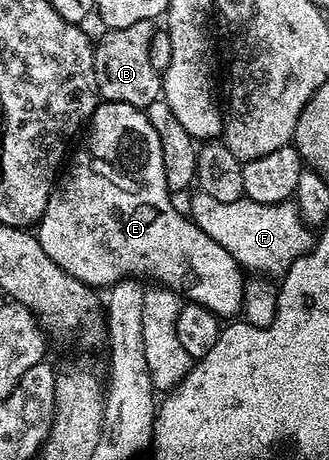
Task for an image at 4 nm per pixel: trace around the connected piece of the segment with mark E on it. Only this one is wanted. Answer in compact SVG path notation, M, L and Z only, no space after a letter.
M101 102L96 108L96 112L92 114L91 119L86 124L86 134L83 136L84 144L76 151L76 160L67 168L66 174L63 176L62 182L53 190L50 201L46 205L43 217L38 221L38 238L42 249L49 257L55 261L64 272L73 275L76 279L80 279L83 283L87 283L93 289L111 288L113 284L119 283L132 276L149 275L157 284L163 285L165 288L181 289L184 287L183 294L187 296L193 303L200 303L208 311L214 312L218 317L224 315L232 315L228 317L236 317L241 314L244 305L244 286L246 284L245 272L239 261L235 259L226 249L222 247L216 240L212 240L206 232L194 223L191 218L186 217L185 212L180 212L178 208L172 204L174 199L173 192L169 191L166 185L166 169L162 165L162 141L158 141L158 133L154 133L154 125L150 125L147 110L135 107L134 105L126 105L125 103Z

